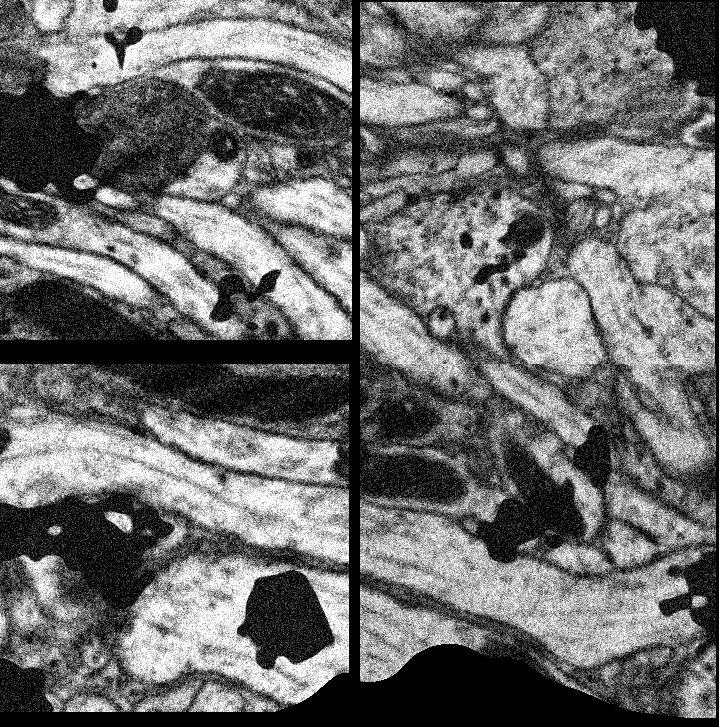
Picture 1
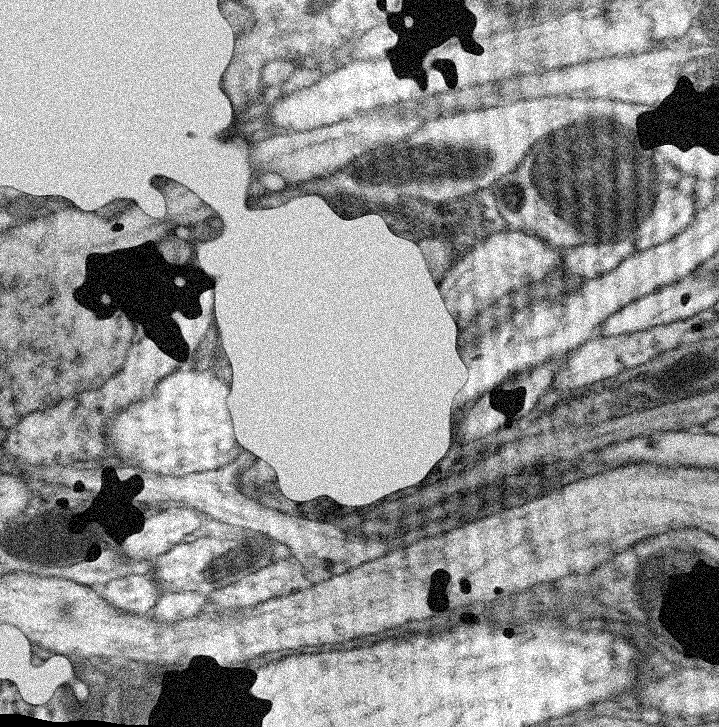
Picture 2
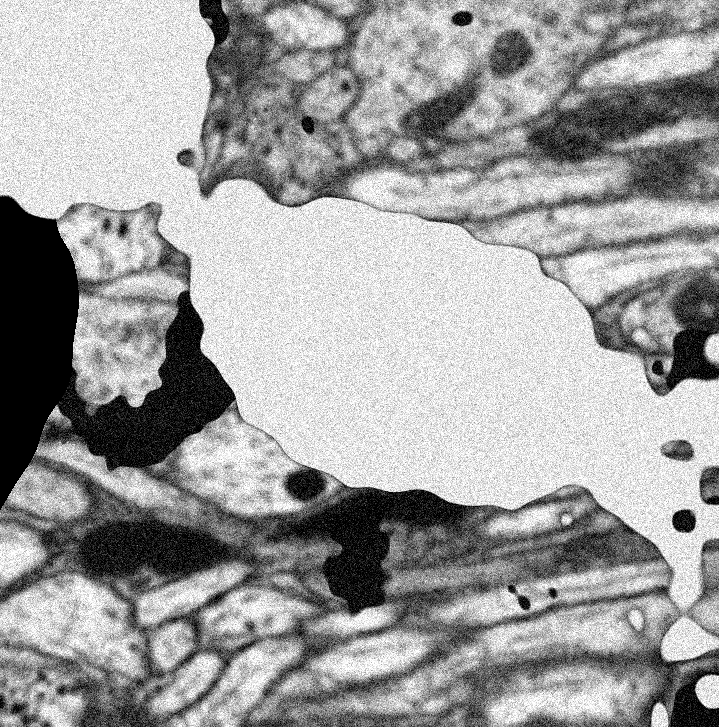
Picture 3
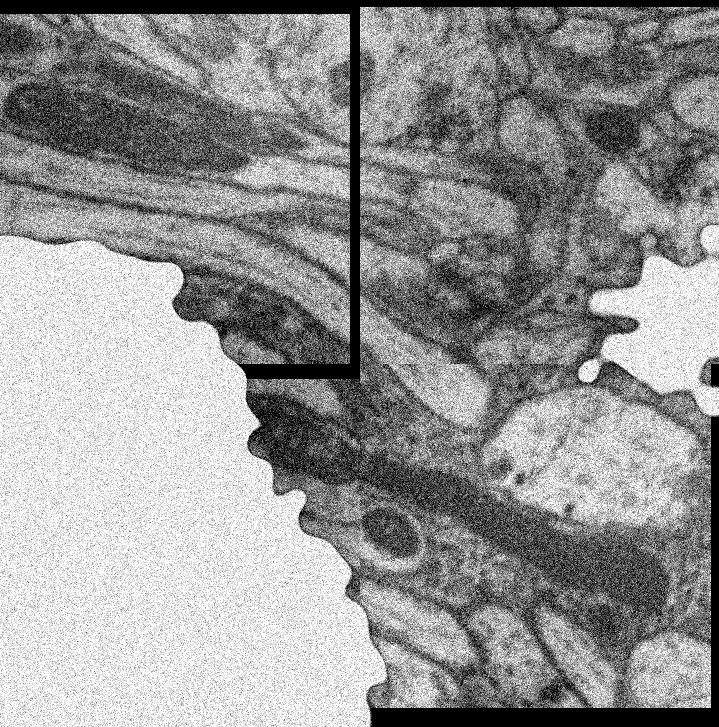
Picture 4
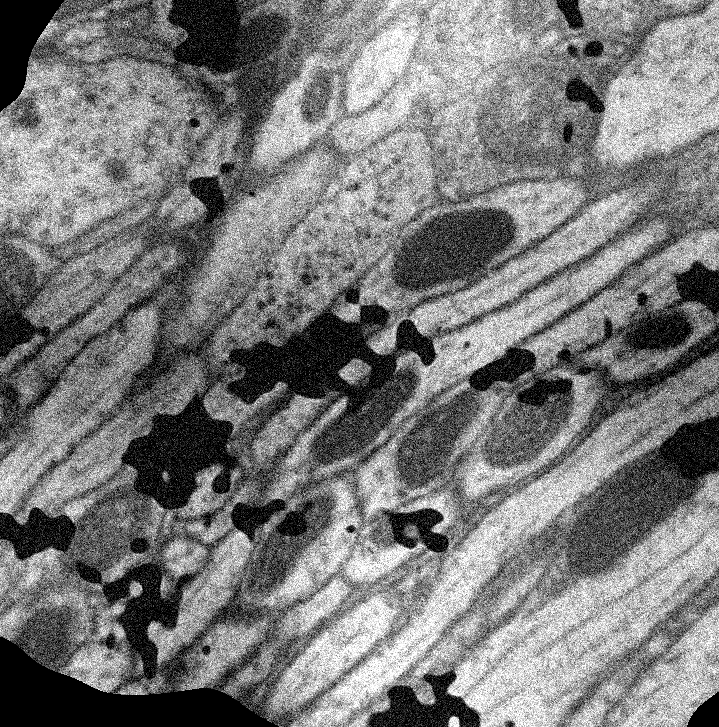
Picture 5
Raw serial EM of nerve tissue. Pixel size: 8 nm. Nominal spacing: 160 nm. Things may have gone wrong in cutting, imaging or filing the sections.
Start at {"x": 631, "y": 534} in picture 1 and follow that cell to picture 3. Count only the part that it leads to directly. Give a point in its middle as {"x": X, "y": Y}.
{"x": 169, "y": 645}

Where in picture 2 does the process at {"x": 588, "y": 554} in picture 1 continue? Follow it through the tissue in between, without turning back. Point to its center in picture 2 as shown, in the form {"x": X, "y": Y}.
{"x": 176, "y": 606}

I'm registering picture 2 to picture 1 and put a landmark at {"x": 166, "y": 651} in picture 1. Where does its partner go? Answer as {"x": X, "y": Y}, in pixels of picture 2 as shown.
{"x": 613, "y": 682}

